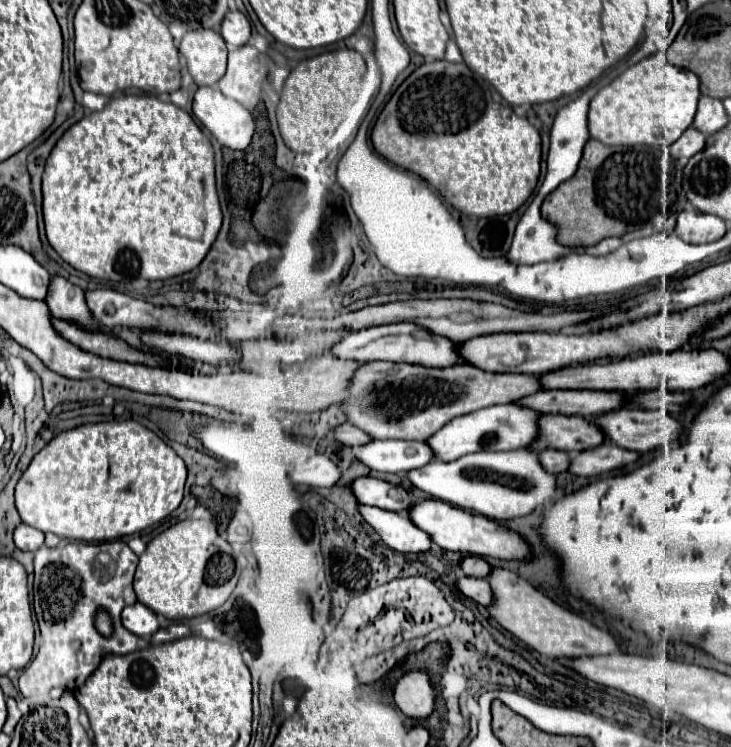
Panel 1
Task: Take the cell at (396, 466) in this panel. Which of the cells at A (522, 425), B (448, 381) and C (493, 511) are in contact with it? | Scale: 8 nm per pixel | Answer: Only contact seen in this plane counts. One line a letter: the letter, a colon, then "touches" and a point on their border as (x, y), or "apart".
A: touches (432, 448)
B: touches (400, 439)
C: touches (420, 466)

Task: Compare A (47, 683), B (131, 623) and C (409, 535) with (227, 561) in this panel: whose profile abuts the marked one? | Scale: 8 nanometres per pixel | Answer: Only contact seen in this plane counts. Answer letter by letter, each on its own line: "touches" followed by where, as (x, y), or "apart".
A: touches (133, 579)
B: touches (148, 607)
C: apart

